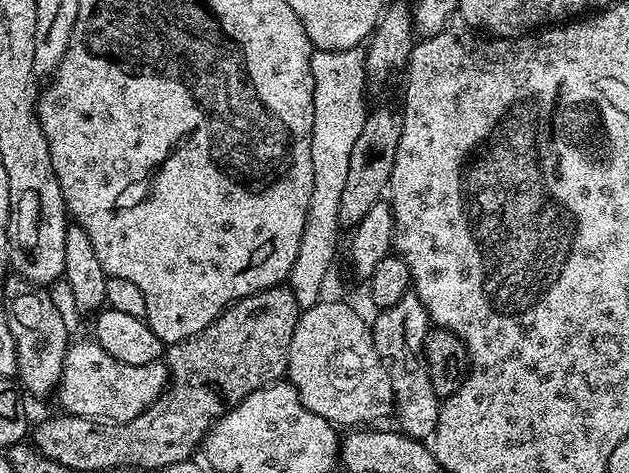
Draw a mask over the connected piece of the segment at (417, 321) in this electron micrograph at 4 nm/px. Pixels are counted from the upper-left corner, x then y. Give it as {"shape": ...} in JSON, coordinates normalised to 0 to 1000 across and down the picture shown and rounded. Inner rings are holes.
{"shape":[[[653,617],[642,626],[623,651],[601,655],[591,672],[595,700],[595,742],[607,755],[617,795],[623,803],[626,831],[626,875],[633,894],[631,907],[650,926],[684,930],[690,924],[690,907],[696,894],[700,844],[687,820],[687,803],[677,776],[674,723],[687,683],[665,624]]]}

